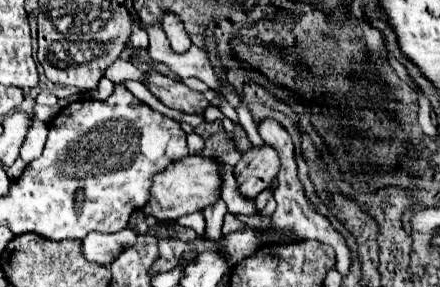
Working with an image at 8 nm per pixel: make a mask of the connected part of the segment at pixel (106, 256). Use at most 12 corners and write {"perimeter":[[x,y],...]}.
{"perimeter":[[131,228],[83,238],[81,252],[87,262],[111,266],[135,244]]}

